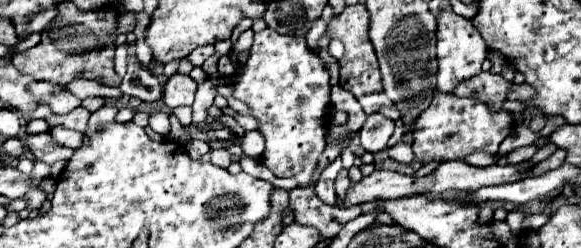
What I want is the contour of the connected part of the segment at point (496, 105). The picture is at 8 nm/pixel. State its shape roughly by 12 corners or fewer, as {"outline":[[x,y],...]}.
{"outline":[[481,70],[479,76],[457,84],[453,94],[501,110],[507,80]]}

